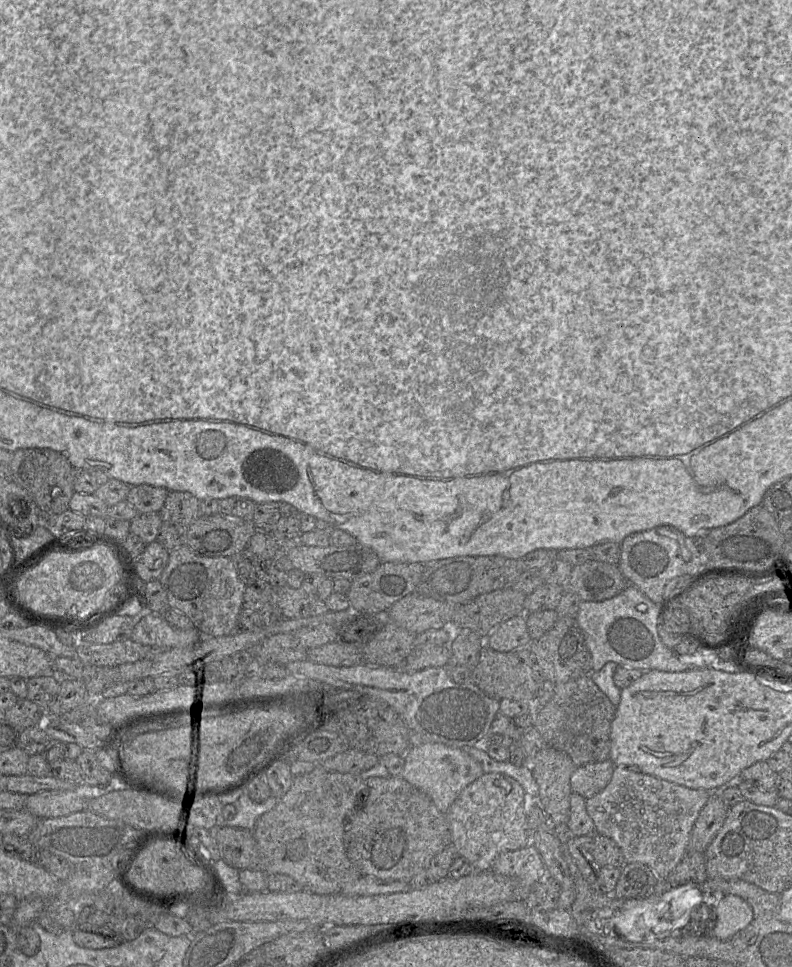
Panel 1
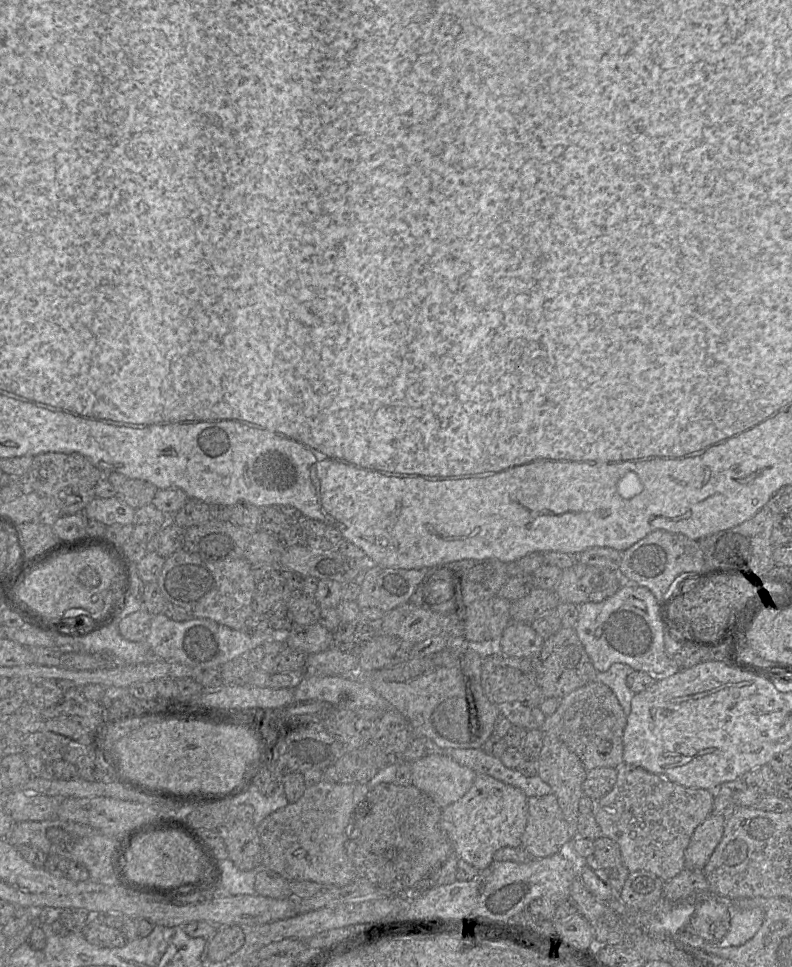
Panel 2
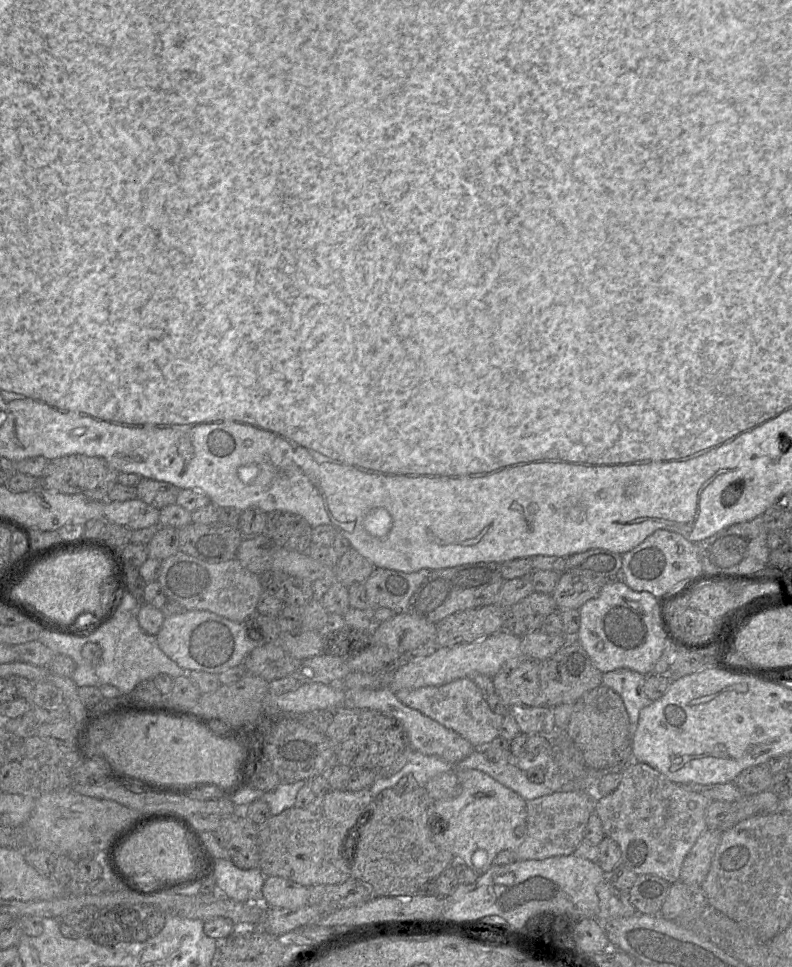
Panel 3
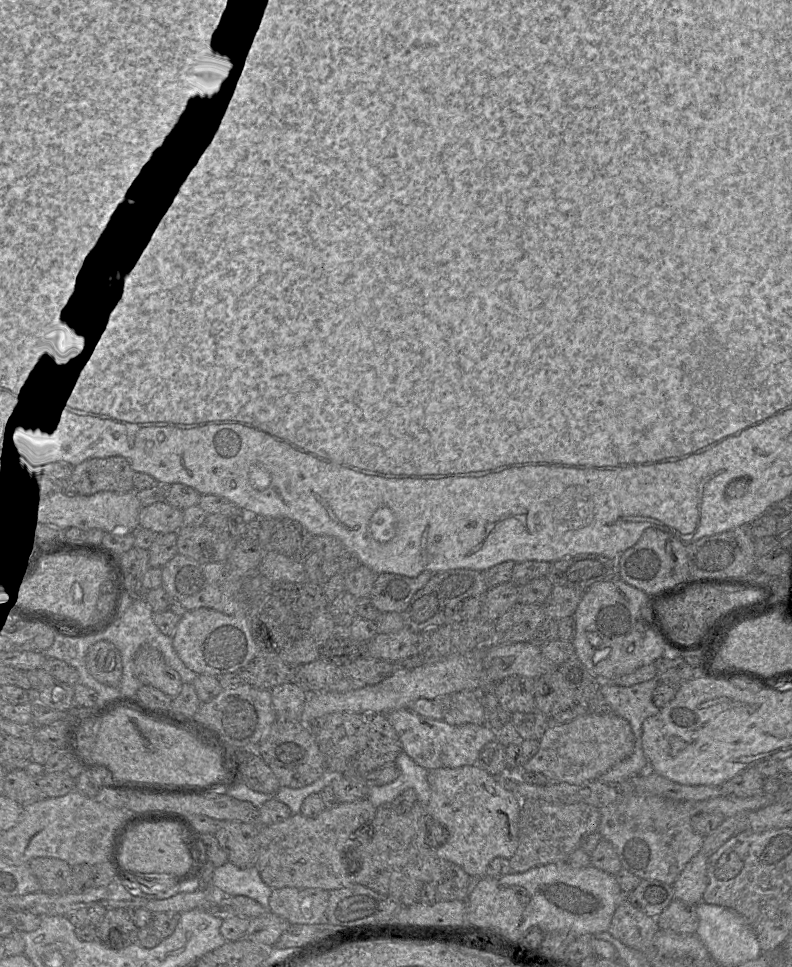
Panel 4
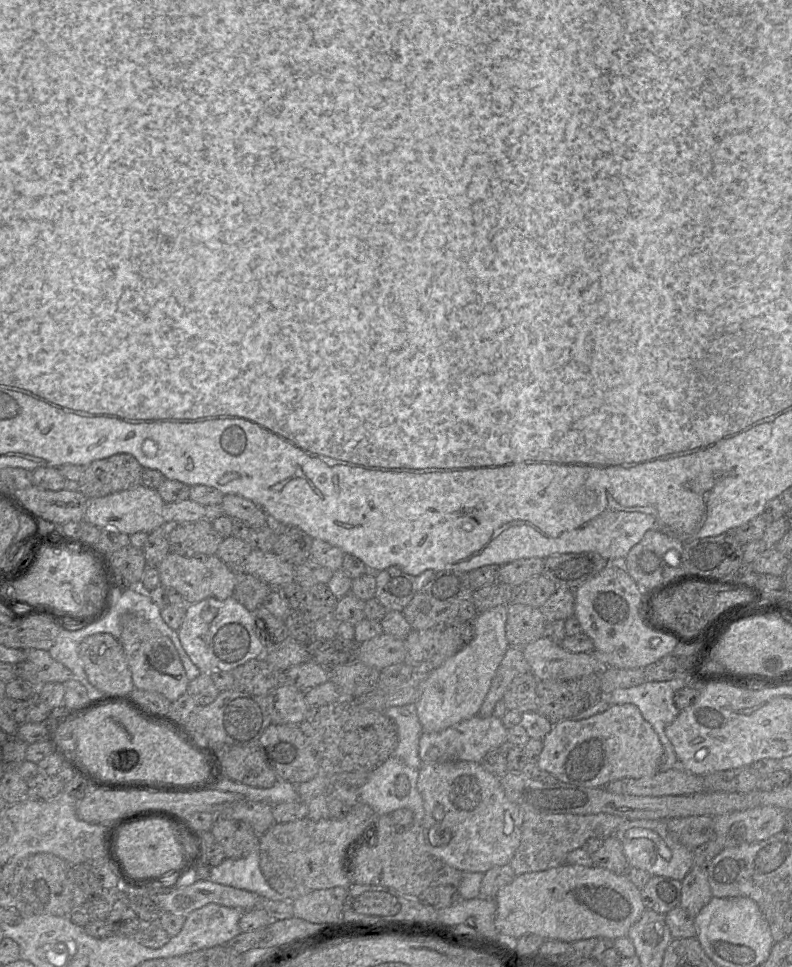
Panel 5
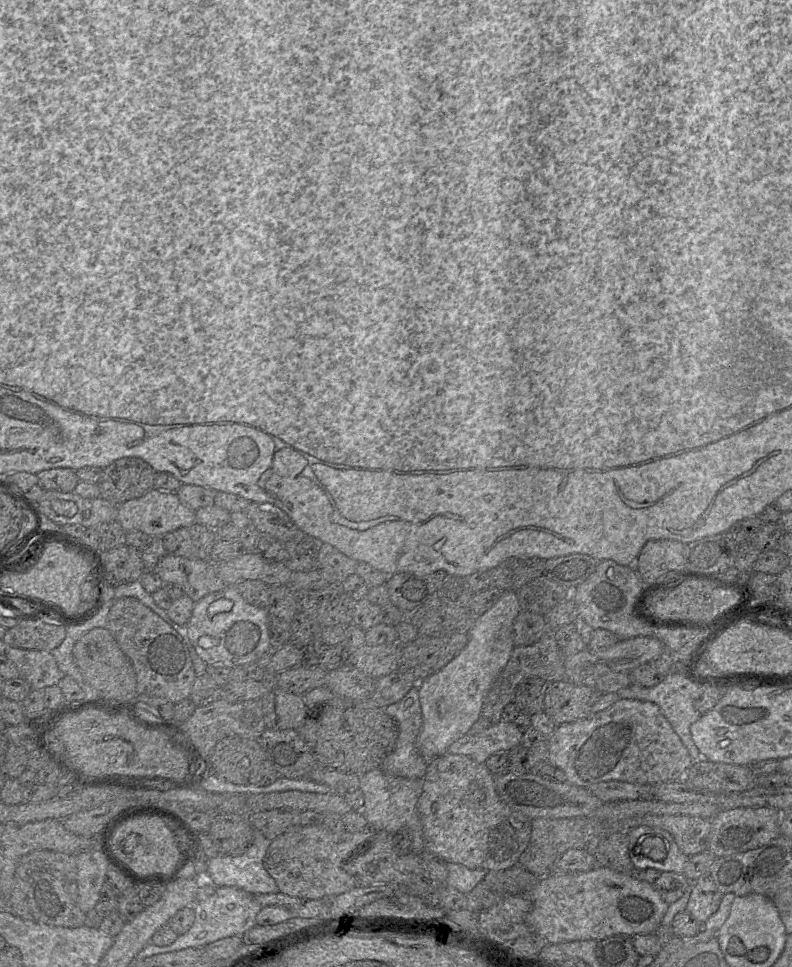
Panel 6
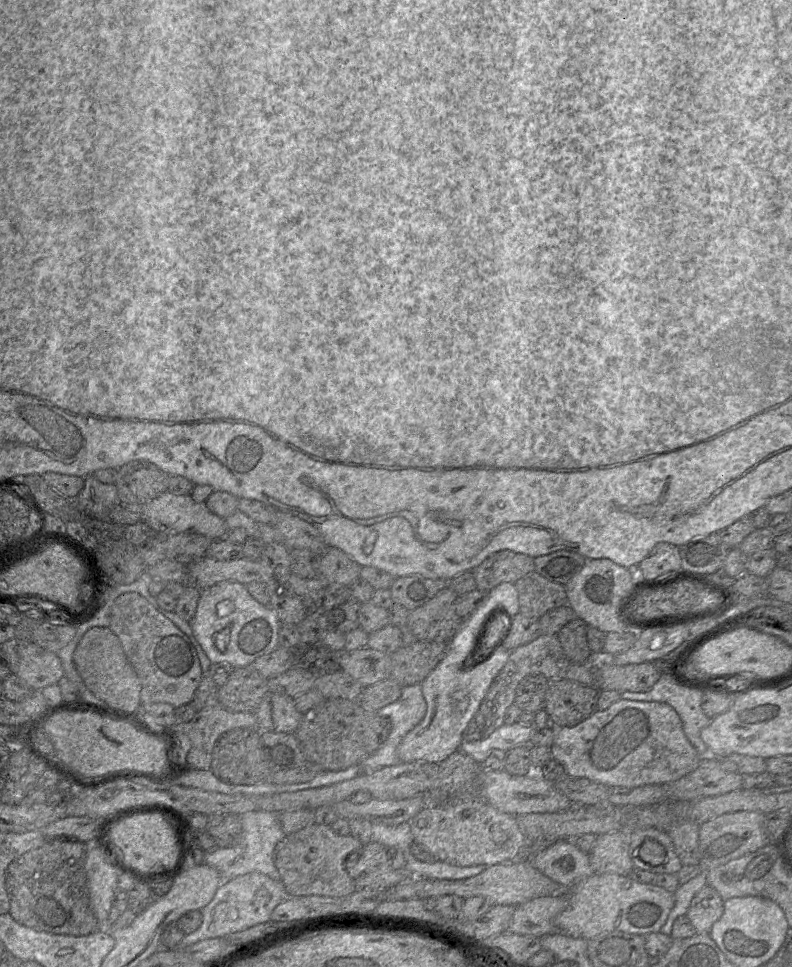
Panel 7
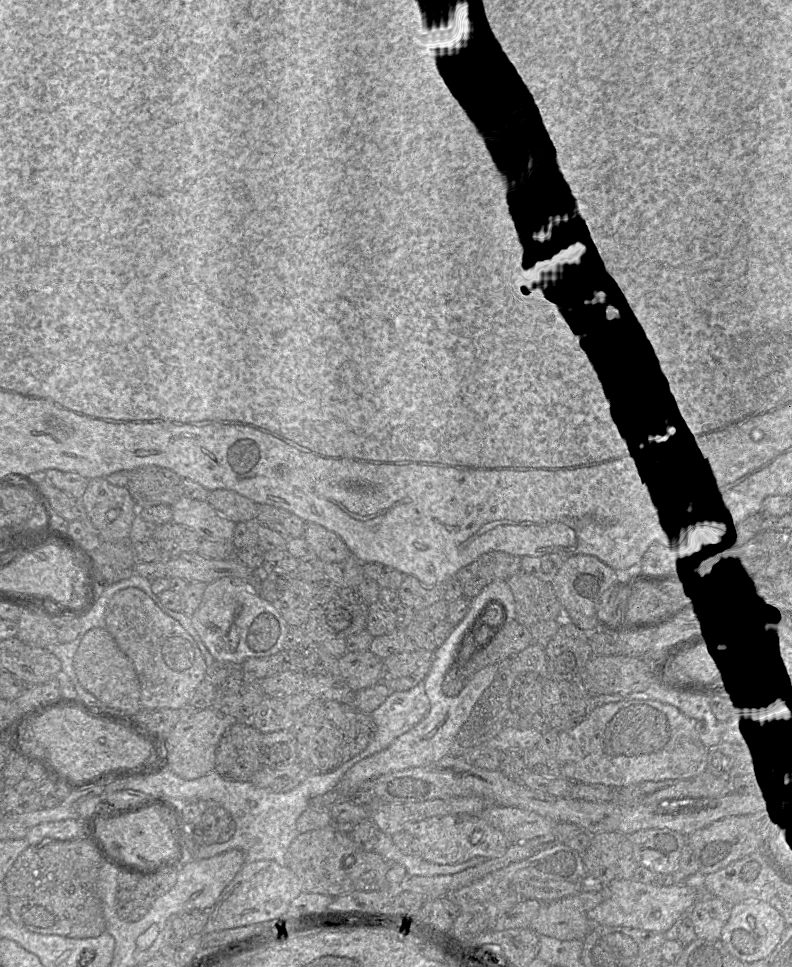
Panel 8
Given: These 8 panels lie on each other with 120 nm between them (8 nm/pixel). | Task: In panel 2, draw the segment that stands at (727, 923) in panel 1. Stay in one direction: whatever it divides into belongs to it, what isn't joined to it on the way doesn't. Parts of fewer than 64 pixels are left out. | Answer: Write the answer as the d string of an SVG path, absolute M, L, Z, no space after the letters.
M735 901L728 906L729 928L722 939L716 945L721 947L740 946L750 940L759 930L764 913L759 907L751 909L735 908Z

